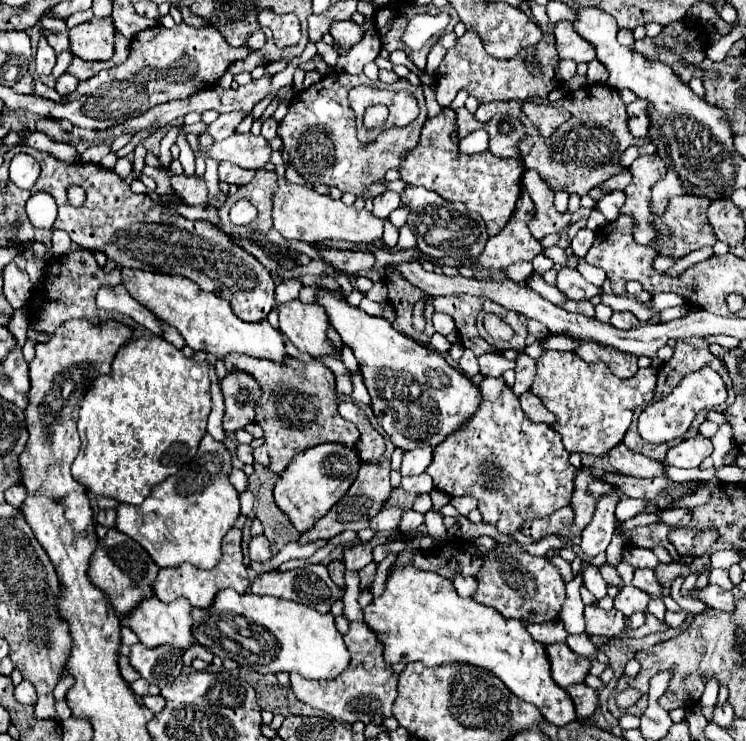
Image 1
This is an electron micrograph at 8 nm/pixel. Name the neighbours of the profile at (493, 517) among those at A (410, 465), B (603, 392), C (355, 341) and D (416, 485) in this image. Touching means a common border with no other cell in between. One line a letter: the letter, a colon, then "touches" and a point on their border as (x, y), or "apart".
A: touches (431, 460)
B: touches (561, 439)
C: touches (467, 422)
D: touches (431, 479)

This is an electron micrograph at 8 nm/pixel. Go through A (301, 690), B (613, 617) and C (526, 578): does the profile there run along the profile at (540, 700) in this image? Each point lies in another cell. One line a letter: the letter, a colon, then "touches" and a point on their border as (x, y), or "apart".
A: touches (382, 653)
B: apart
C: touches (496, 609)

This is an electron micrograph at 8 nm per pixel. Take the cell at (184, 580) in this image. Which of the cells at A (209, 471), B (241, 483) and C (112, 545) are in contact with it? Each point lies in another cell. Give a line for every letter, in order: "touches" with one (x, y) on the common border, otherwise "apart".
A: touches (202, 567)
B: apart
C: touches (154, 581)

